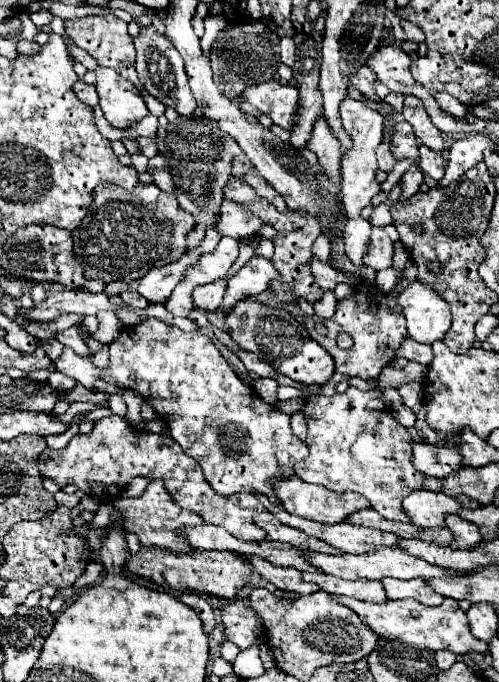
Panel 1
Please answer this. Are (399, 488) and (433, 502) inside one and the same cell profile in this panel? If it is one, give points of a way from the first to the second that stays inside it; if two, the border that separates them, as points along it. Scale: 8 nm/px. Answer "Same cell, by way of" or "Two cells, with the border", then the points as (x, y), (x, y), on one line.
Two cells, with the border (410, 521), (409, 515), (405, 512), (403, 506), (403, 500), (409, 494), (412, 494), (414, 491), (424, 490)

